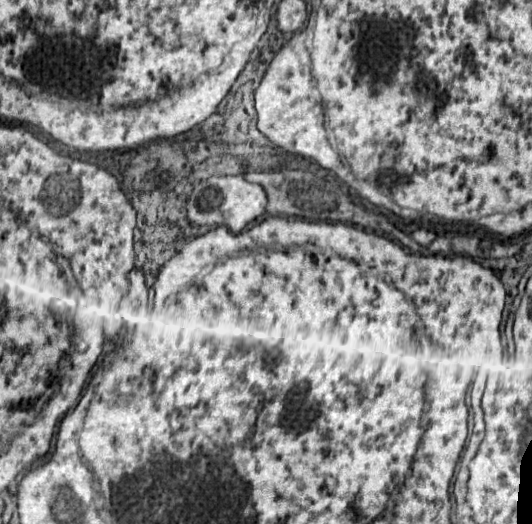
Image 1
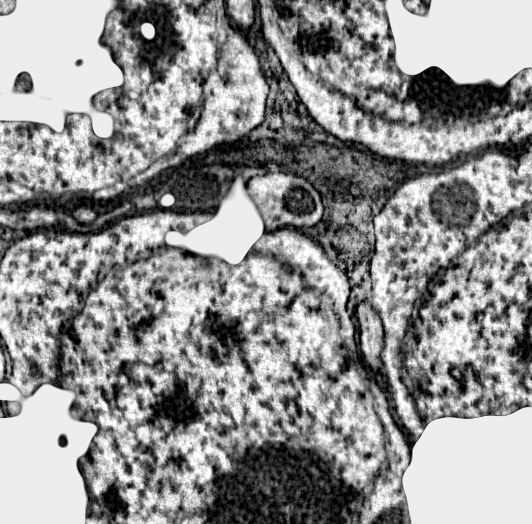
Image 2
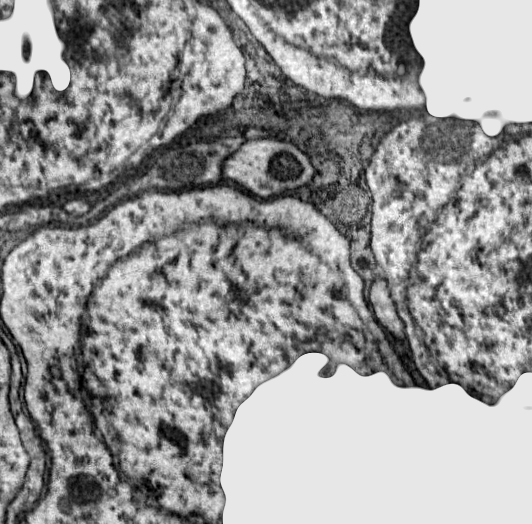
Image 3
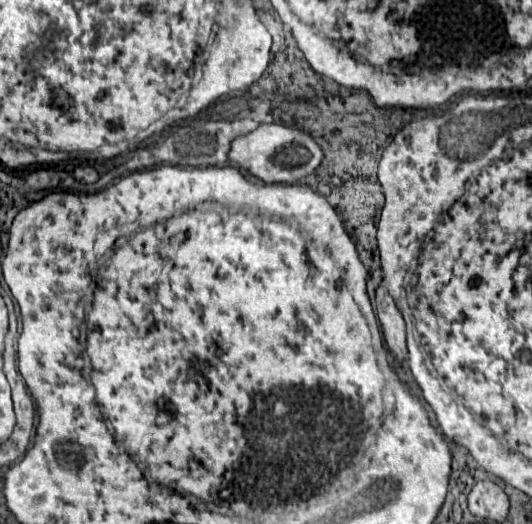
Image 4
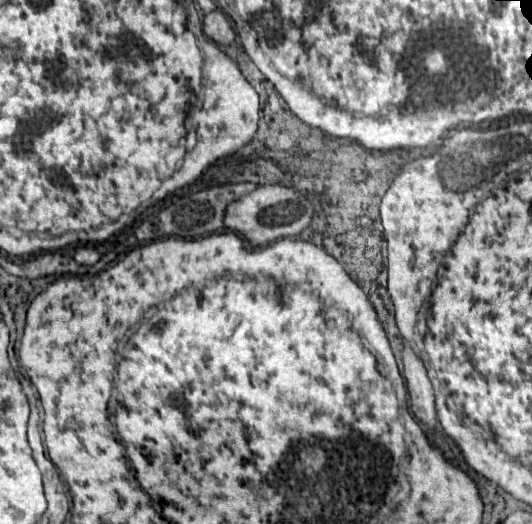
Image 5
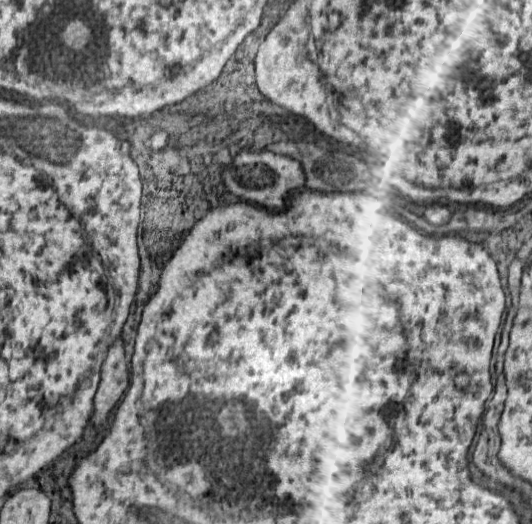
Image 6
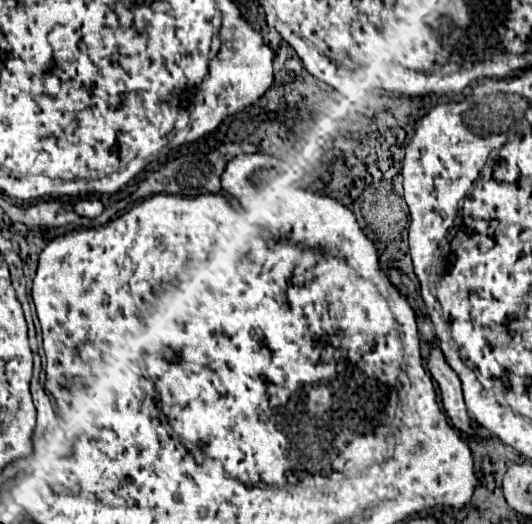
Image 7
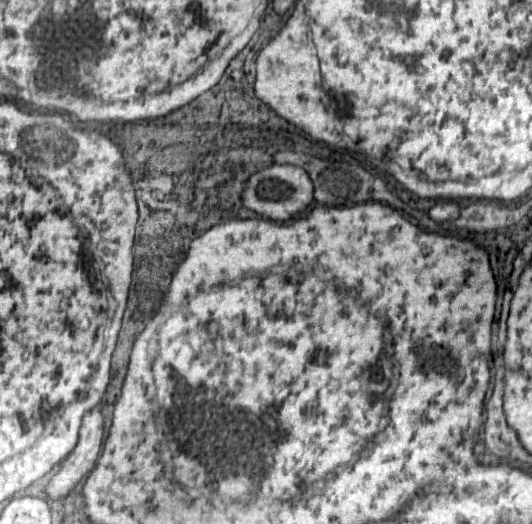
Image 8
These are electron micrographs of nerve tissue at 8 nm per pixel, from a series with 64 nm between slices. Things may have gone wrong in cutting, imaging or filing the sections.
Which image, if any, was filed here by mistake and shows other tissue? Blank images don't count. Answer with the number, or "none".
none

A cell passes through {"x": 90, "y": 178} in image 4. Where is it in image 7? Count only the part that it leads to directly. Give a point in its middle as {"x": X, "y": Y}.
{"x": 90, "y": 208}

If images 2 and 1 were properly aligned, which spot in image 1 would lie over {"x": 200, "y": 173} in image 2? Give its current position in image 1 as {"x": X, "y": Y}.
{"x": 315, "y": 185}

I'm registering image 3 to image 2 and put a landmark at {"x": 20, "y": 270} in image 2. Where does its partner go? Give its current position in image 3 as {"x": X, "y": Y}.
{"x": 22, "y": 269}

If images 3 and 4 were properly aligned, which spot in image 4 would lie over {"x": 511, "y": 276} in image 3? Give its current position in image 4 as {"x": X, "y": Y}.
{"x": 514, "y": 282}

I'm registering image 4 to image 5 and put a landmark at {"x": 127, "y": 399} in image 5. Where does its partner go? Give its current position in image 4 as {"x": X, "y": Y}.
{"x": 106, "y": 323}

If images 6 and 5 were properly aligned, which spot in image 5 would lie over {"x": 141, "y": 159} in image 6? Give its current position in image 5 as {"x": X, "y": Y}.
{"x": 380, "y": 191}

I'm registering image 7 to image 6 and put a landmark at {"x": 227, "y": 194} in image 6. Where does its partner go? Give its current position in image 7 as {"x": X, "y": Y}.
{"x": 313, "y": 173}

